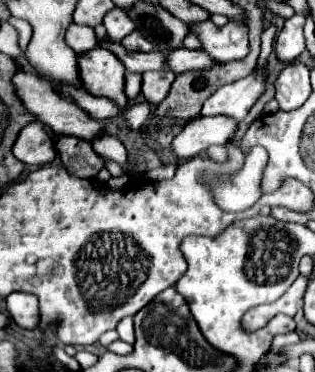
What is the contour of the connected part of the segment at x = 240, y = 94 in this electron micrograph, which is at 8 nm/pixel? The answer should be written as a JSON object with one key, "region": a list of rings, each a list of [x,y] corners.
{"region":[[[253,73],[213,93],[205,101],[201,115],[225,115],[239,123],[249,113],[249,109],[255,105],[263,91],[265,91],[265,73],[261,75]]]}

